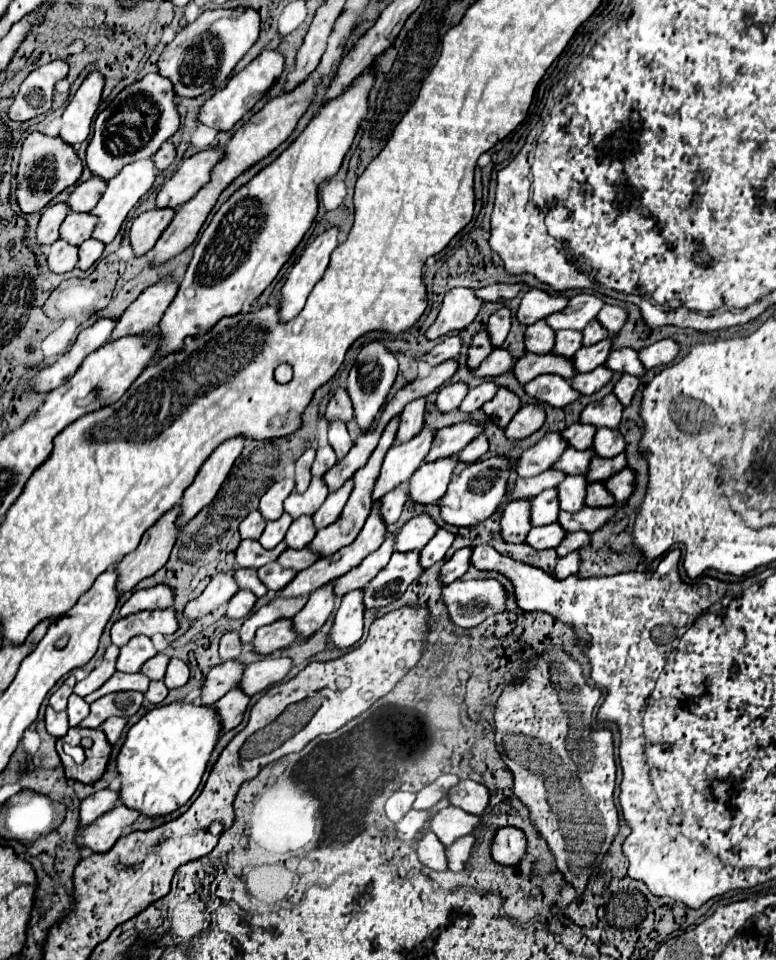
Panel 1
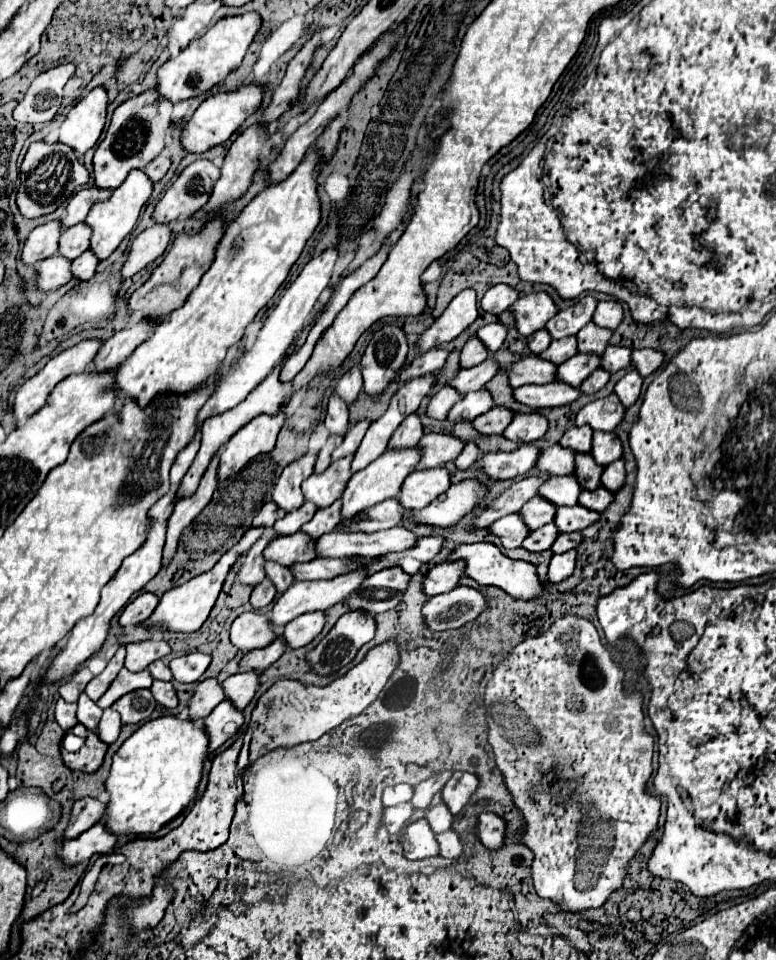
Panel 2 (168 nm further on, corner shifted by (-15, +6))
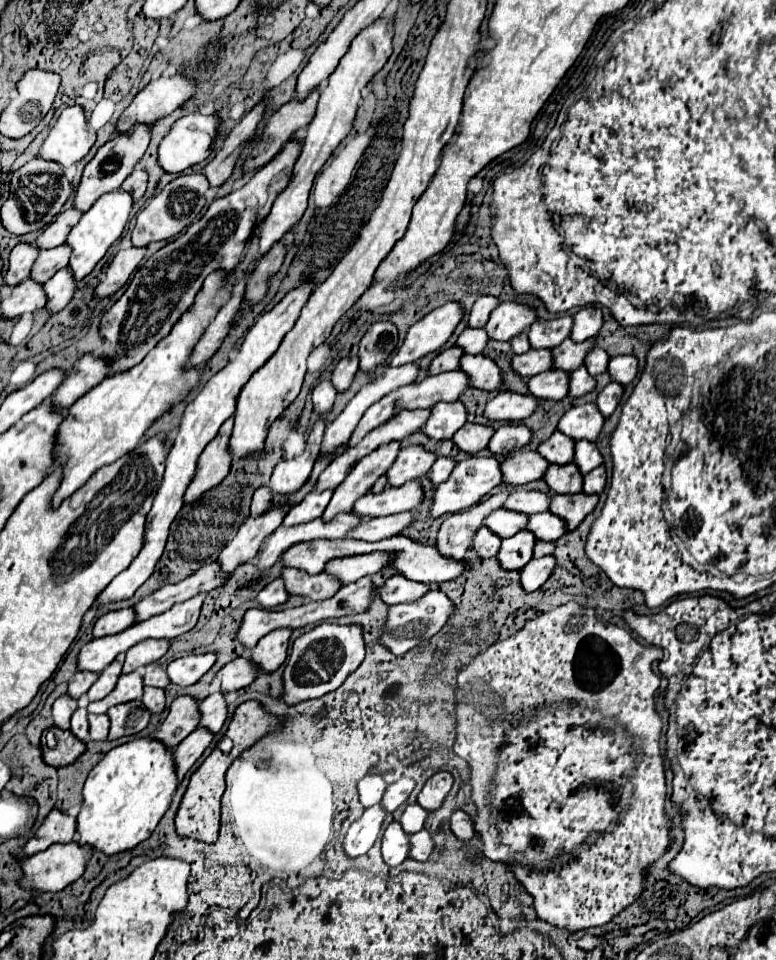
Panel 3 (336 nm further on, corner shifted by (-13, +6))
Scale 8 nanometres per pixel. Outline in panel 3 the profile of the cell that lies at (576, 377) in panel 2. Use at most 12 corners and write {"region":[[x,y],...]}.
{"region":[[549,369],[529,379],[529,393],[561,401],[569,395],[569,371]]}

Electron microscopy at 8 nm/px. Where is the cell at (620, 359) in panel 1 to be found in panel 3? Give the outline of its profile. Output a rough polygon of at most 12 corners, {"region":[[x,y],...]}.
{"region":[[599,347],[585,357],[593,377],[605,373],[609,355]]}

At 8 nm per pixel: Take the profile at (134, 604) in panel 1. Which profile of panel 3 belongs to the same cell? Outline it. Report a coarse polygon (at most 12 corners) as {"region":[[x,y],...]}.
{"region":[[133,607],[101,615],[93,635],[119,633],[137,619]]}

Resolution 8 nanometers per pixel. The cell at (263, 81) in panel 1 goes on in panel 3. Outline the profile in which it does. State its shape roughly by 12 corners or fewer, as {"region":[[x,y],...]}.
{"region":[[189,113],[159,145],[159,165],[181,173],[209,157],[217,113]]}

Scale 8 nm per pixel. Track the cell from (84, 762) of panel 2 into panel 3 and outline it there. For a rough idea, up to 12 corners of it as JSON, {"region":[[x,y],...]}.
{"region":[[53,731],[59,743],[43,745],[43,757],[53,767],[75,763],[87,745],[71,731]]}

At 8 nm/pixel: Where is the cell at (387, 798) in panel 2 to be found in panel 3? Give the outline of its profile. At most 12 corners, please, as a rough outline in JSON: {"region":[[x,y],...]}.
{"region":[[381,775],[359,781],[359,801],[371,807],[381,801],[387,783]]}

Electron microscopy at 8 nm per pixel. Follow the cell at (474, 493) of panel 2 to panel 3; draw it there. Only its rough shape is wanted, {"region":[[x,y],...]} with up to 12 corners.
{"region":[[413,511],[375,517],[349,531],[363,541],[389,539],[413,525]]}

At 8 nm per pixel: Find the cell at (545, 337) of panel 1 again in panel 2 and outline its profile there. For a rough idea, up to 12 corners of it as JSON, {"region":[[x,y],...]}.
{"region":[[547,329],[533,333],[527,347],[533,355],[549,347],[551,337]]}

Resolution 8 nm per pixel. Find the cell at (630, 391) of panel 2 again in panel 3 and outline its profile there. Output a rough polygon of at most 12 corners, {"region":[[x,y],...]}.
{"region":[[617,381],[599,393],[597,405],[605,417],[617,409],[623,387]]}

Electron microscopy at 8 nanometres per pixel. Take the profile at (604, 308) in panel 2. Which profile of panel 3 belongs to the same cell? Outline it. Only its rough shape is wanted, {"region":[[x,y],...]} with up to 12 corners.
{"region":[[599,307],[575,313],[571,339],[595,337],[603,327]]}

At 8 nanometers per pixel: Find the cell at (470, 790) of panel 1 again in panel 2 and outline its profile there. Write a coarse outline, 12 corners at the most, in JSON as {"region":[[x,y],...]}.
{"region":[[455,771],[441,789],[447,809],[457,815],[477,787],[477,777]]}

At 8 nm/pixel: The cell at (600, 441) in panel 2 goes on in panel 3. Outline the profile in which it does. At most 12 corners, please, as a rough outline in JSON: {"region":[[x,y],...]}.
{"region":[[593,441],[575,443],[573,461],[587,475],[603,463]]}

